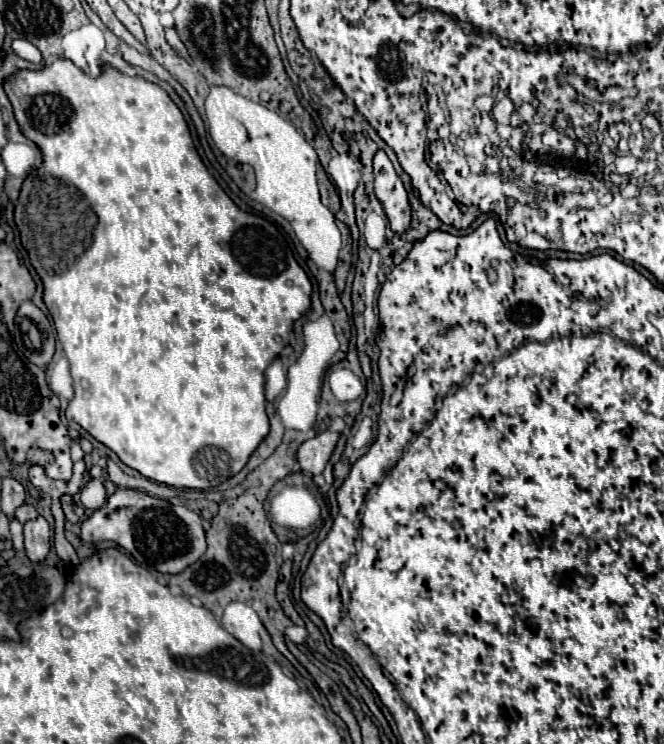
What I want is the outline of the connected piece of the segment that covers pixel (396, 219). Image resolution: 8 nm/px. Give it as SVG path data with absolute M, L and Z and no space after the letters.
M378 150L374 156L374 178L374 194L388 216L390 228L398 234L406 232L411 222L408 194L384 150Z

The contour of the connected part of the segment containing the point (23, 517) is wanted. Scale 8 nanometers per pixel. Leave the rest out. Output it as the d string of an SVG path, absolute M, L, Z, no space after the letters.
M22 504L18 510L16 510L16 520L20 520L22 524L28 522L28 520L36 520L38 518L38 512L34 506L30 504Z

